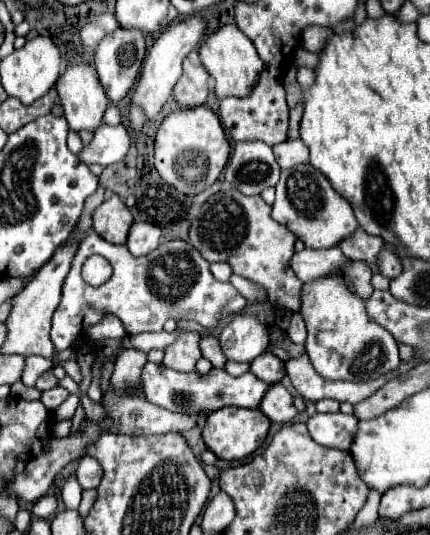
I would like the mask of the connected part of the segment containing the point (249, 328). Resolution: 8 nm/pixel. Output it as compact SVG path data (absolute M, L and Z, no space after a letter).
M240 314L220 332L220 346L228 360L252 362L268 348L268 326L254 314Z

